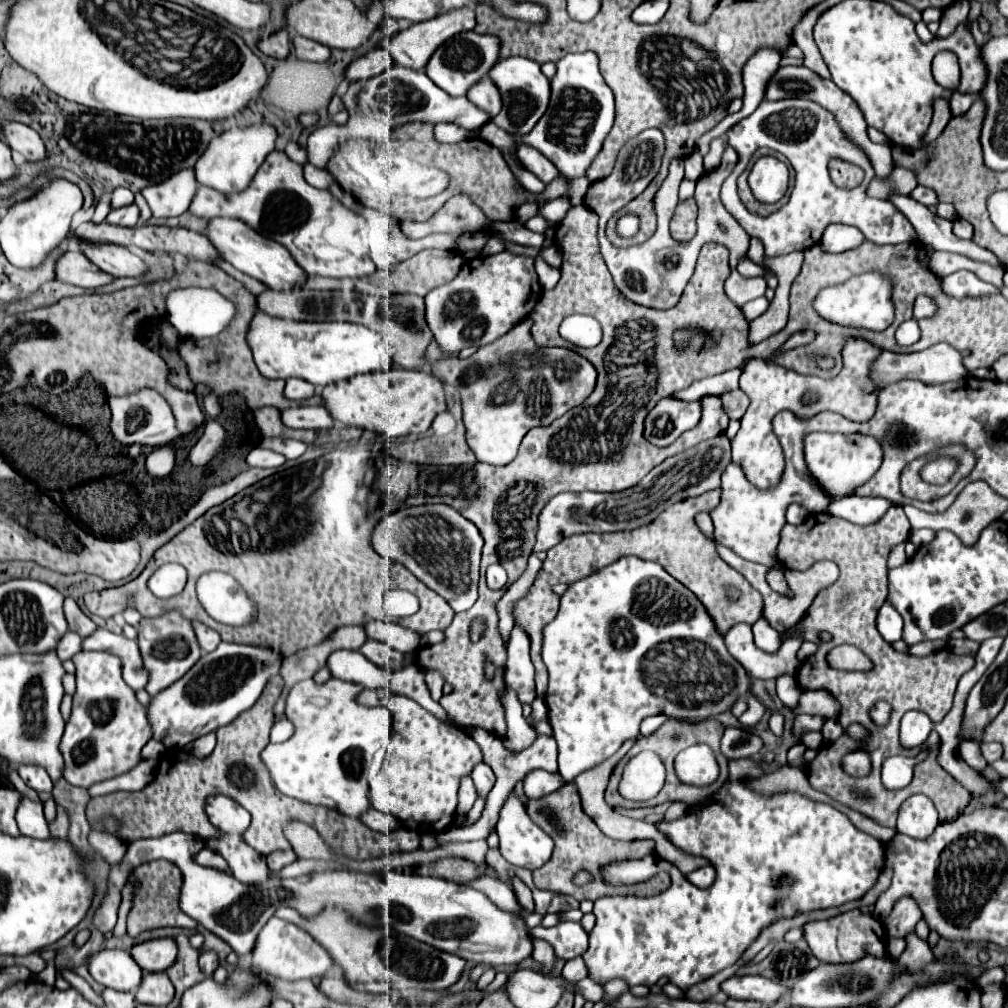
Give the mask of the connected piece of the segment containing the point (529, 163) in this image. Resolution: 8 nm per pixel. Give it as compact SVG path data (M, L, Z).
M524 145L516 147L516 153L520 153L520 161L524 161L524 167L534 173L542 183L548 185L548 181L552 183L556 177L558 177L558 171L554 169L554 165L544 159L544 155L536 153L536 149L528 149Z

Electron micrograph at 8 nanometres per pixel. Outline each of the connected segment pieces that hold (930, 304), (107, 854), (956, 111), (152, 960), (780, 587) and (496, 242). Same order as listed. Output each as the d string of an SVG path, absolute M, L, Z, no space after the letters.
M920 295L920 297L916 299L916 305L914 305L914 319L928 317L928 315L932 315L934 311L936 311L936 305L934 305L934 301L932 301L930 297Z
M90 831L90 845L104 857L104 861L108 865L114 865L118 863L124 853L126 853L126 843L116 839L114 835L104 835L104 833L96 833L96 831Z
M954 91L952 97L950 97L950 109L952 109L952 115L962 115L962 113L966 113L974 101L976 101L976 95L968 95L968 93Z
M154 939L132 947L130 955L148 973L168 971L178 957L178 945L174 939Z
M778 567L778 569L768 569L766 573L766 581L768 585L774 589L774 591L786 591L786 579L784 579L784 569Z
M492 237L486 245L484 245L484 249L480 251L480 255L494 255L494 253L498 253L498 251L504 251L504 243L502 243L502 237Z

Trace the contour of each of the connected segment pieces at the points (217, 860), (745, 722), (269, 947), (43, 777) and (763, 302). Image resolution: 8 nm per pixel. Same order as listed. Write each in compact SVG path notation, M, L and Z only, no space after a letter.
M204 847L204 849L196 855L196 861L198 861L200 865L204 865L204 867L212 867L212 869L220 869L220 871L230 873L230 867L228 867L228 863L224 861L224 857L222 857L220 853L208 849L208 847Z
M748 697L748 711L742 713L742 717L738 719L742 727L754 727L760 723L762 715L764 715L764 705L760 701L756 701L754 697Z
M272 917L262 929L256 941L256 949L252 953L252 965L256 965L256 969L264 969L264 973L272 973L274 977L288 981L318 979L318 977L324 979L336 975L330 953L308 931L278 917Z
M20 765L18 775L34 791L52 791L52 787L54 787L50 775L40 765Z
M758 297L758 299L748 301L748 303L742 307L742 311L748 315L748 321L752 321L752 319L756 319L758 315L762 315L762 313L766 311L766 307L768 307L768 299L766 299L766 297Z

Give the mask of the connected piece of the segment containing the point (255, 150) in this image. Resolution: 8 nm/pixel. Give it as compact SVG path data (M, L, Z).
M254 125L254 127L234 127L228 133L212 139L212 145L204 151L204 157L196 161L194 175L200 187L210 187L222 195L230 195L242 191L266 159L270 151L276 149L276 129L272 125Z

